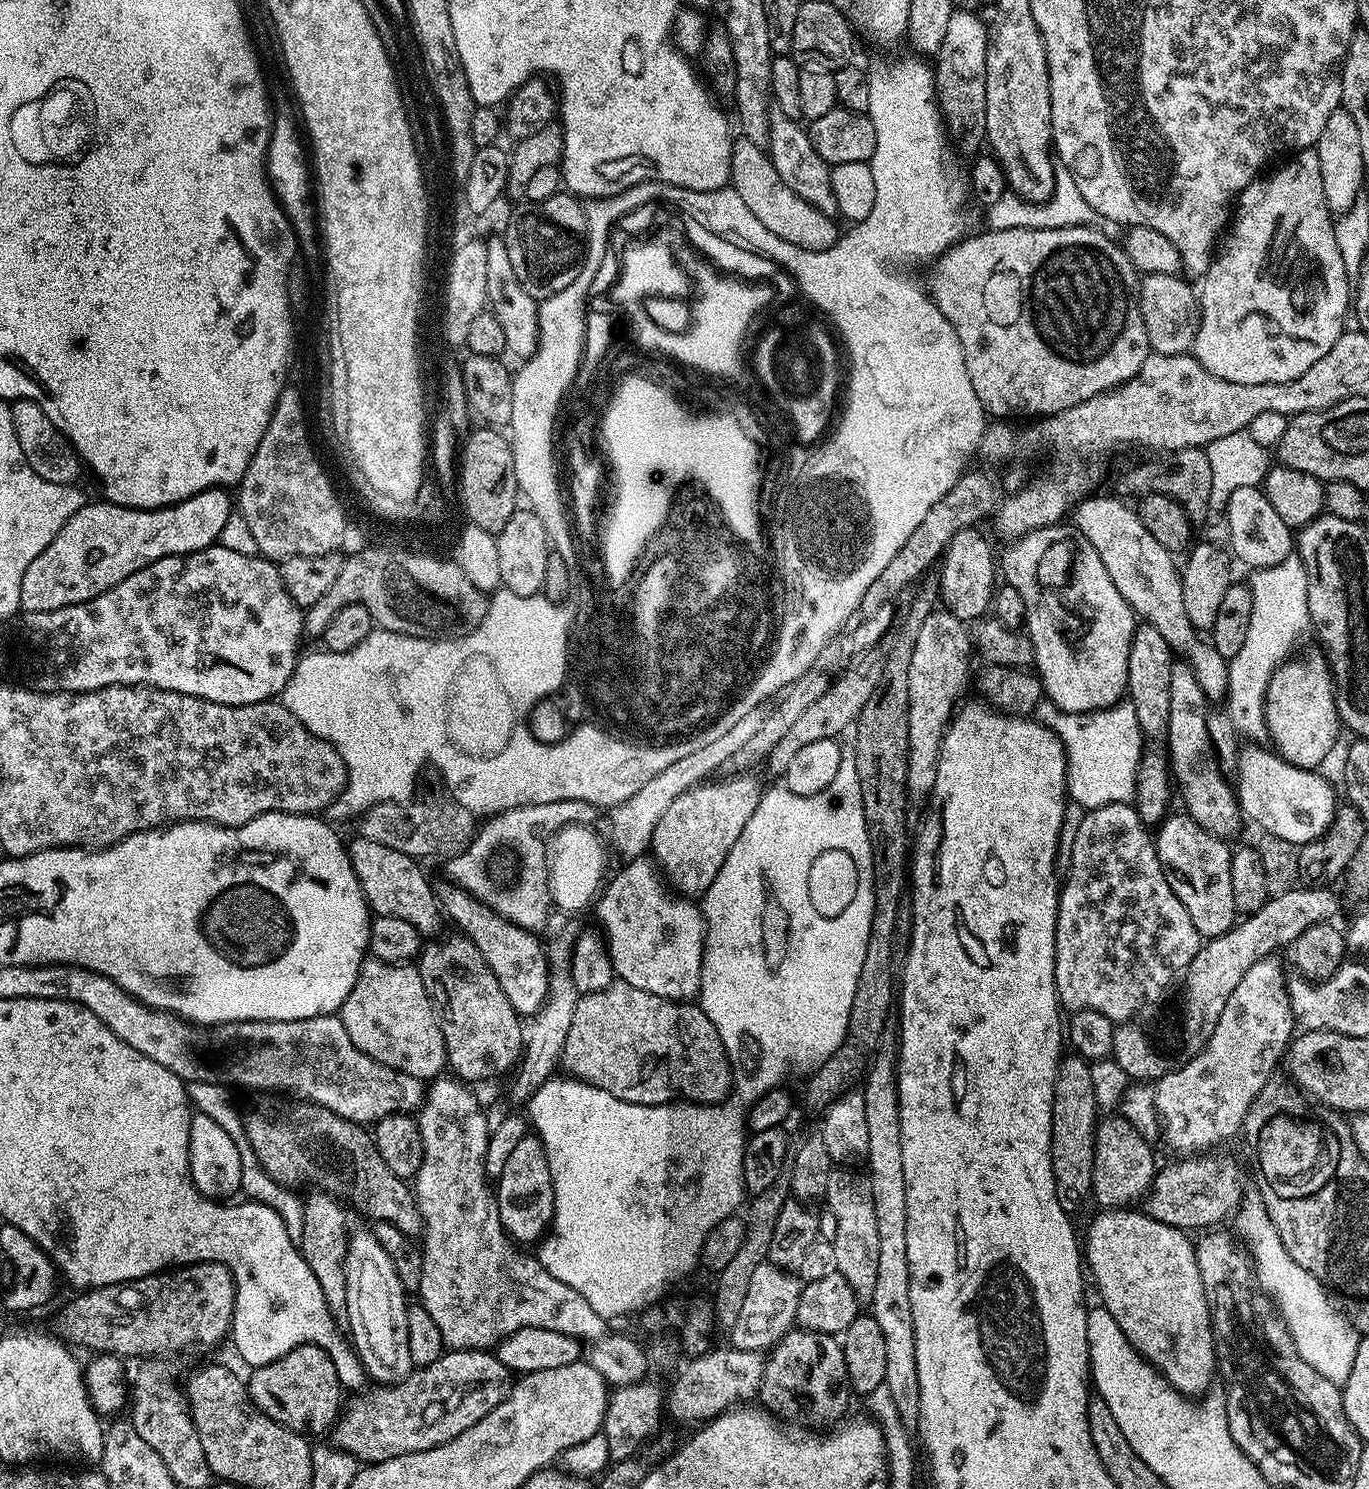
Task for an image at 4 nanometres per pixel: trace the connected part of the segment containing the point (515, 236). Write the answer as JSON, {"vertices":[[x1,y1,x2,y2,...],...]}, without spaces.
{"vertices":[[557,194,537,204,524,202,521,205,513,210,508,229,503,229,502,235,518,282,522,282,526,294,539,302,558,294,558,290,566,290,566,286,580,277,588,242,585,205,571,194]]}

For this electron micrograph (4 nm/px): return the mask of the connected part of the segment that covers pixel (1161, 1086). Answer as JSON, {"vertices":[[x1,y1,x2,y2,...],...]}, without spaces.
{"vertices":[[1276,958,1254,962,1254,966,1246,970,1242,982,1238,982,1238,990,1230,994,1230,1002,1226,1002,1226,1010,1222,1010,1222,1018,1218,1018,1218,1026,1214,1026,1210,1042,1206,1042,1203,1050,1188,1058,1192,1060,1186,1061,1181,1068,1179,1065,1155,1081,1152,1101,1156,1107,1158,1128,1162,1136,1164,1132,1165,1142,1176,1154,1200,1154,1205,1150,1215,1149,1212,1148,1215,1144,1230,1139,1235,1132,1237,1135,1243,1129,1250,1106,1273,1079,1272,1071,1275,1070,1276,1063,1285,1059,1288,1045,1294,1036,1292,1028,1296,1027,1283,966]]}

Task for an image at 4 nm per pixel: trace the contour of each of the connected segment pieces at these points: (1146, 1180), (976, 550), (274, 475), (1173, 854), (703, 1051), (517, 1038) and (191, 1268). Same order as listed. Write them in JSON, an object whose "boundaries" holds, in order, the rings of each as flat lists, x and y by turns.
{"boundaries":[[[1108,1114,1096,1125,1096,1157,1092,1175,1091,1195,1096,1196,1101,1209,1127,1208,1143,1201,1148,1187,1156,1177,1158,1163,1152,1153,1149,1137,1135,1128,1123,1114]],[[973,526,958,530,958,534,954,534,942,556,944,569,938,575,943,603,945,600,950,611,965,622,976,619,979,621,985,615,983,612,993,607,998,587,998,560,997,557,996,560,992,557,992,544,980,530]],[[289,387,280,400,280,406,276,410,275,419,271,419,266,430,262,434,262,440,258,442,258,450,254,450,254,458,250,458,250,466,246,466,246,474,240,479,238,491,240,491,240,500,238,496,238,511,242,514,242,518,246,518,250,531,254,533,254,542,258,542,258,550,260,555,273,561,279,562,285,560,287,556,327,556,337,551,336,547,344,540,344,531,346,524,340,521,340,508,336,505,336,500,332,498,332,492,329,492,328,483,324,476,321,476,319,468,313,463,313,455,309,444,309,434,302,430,302,417,300,412,300,404,296,399,294,388]],[[1169,814,1160,821,1154,832,1158,862,1170,882,1170,890,1178,894,1178,902,1186,906,1190,922,1202,938,1226,934,1237,923,1234,906,1234,886,1230,883,1230,862,1233,849,1227,848,1219,836,1210,834,1187,814]],[[613,982,608,988,594,993,586,993,579,997,574,1018,570,1024,569,1034,562,1055,562,1068,565,1068,569,1077,582,1080,585,1084,593,1084,610,1094,614,1098,634,1102,635,1104,671,1104,683,1098,694,1104,718,1104,729,1095,732,1088,732,1066,728,1062,728,1055,722,1046,722,1038,718,1038,718,1030,714,1030,714,1022,706,1018,706,1014,696,1002,677,1002,674,1000,661,1000,659,996,650,994,646,990,638,990,634,986,623,982]],[[444,936,423,945,418,957,422,986,440,1020,446,1042,447,1067,453,1068,461,1081,488,1080,491,1076,511,1073,521,1058,523,1027,521,1017,510,1006,498,978,486,966,486,958,467,936]],[[201,1262,155,1272,141,1280,81,1291,57,1314,54,1332,66,1344,89,1348,92,1354,160,1358,163,1352,184,1352,199,1344,208,1348,223,1336,225,1339,231,1333,235,1309,232,1269]]]}

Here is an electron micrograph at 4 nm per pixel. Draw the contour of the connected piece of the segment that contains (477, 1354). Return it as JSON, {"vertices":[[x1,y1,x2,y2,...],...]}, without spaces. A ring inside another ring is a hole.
{"vertices":[[448,1350,438,1362,417,1367,397,1384,372,1386,353,1395,356,1397,349,1404,347,1401,331,1429,330,1440,368,1464,430,1450,458,1438,462,1430,470,1430,474,1422,486,1418,512,1393,513,1383,514,1373,491,1351]]}

